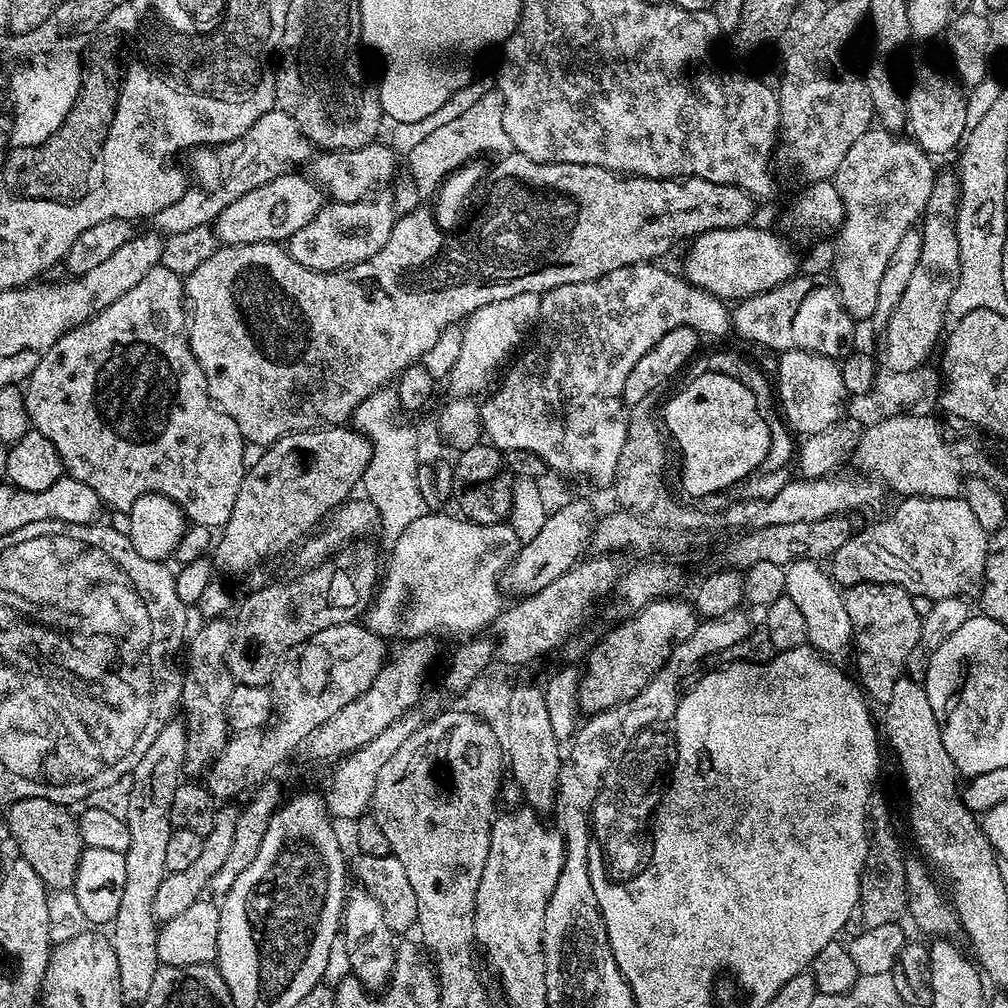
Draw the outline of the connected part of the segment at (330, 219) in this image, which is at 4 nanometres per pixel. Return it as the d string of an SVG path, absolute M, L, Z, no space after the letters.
M380 198L325 203L318 214L314 214L314 218L310 218L310 222L298 230L298 234L287 240L288 252L298 263L319 272L338 272L378 254L378 250L382 250L390 238L398 212L392 209L390 201L376 199Z

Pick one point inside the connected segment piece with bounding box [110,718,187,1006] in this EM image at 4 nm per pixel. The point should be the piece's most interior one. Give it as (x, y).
(135, 940)

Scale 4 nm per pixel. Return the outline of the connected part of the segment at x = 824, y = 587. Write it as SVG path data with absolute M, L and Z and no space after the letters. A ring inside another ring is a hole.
M796 560L785 567L786 586L784 595L798 606L802 619L806 622L808 644L821 654L840 652L852 644L850 614L846 614L844 597L829 569L823 563L814 560Z

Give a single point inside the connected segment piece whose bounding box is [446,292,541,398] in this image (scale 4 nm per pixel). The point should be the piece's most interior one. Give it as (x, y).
(491, 333)

